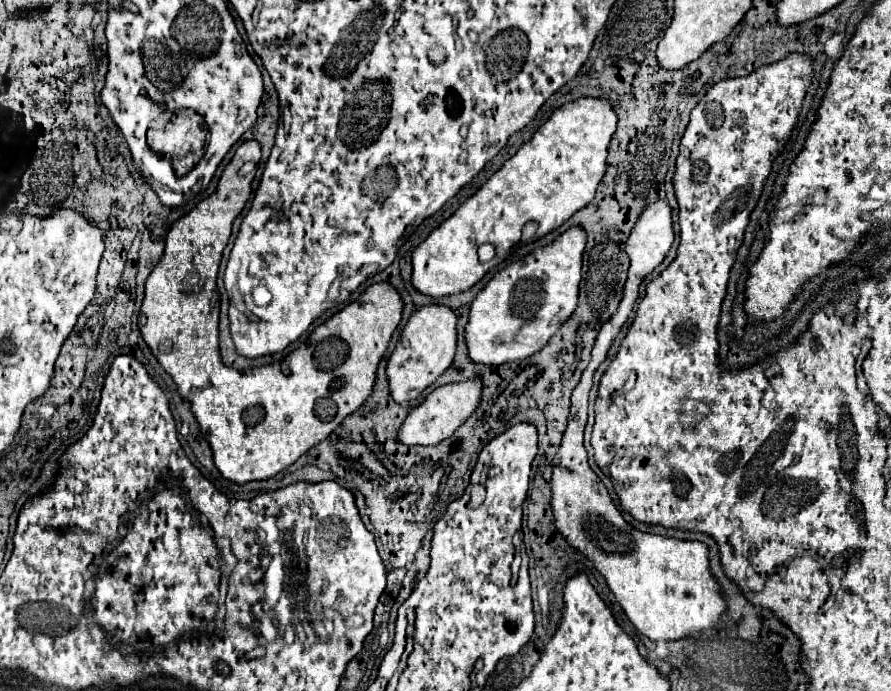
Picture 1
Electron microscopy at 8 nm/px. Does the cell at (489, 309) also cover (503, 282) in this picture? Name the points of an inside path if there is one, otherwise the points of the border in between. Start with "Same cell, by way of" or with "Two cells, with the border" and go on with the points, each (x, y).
Same cell, by way of (497, 311)

